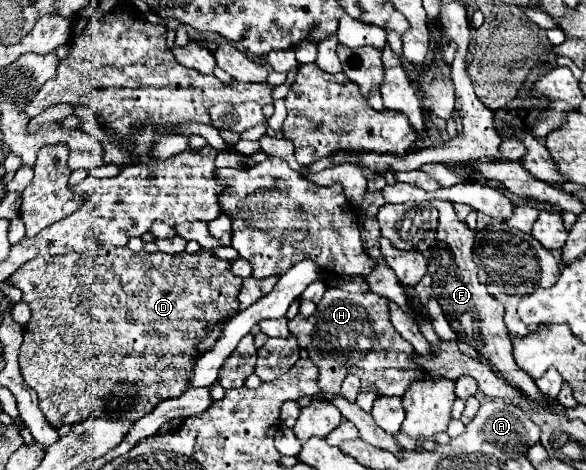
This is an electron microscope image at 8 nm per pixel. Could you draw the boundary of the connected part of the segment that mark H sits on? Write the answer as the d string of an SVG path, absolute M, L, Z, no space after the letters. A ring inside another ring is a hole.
M329 287L313 315L295 315L295 319L289 319L289 331L317 365L317 383L321 393L327 395L345 419L359 427L359 437L375 447L399 453L401 447L395 443L393 435L387 435L385 431L381 433L369 413L340 396L341 381L351 373L361 379L363 389L375 385L381 395L403 395L409 381L423 377L423 371L415 367L415 349L393 329L389 321L387 303L389 299L375 293L347 293L343 289Z

